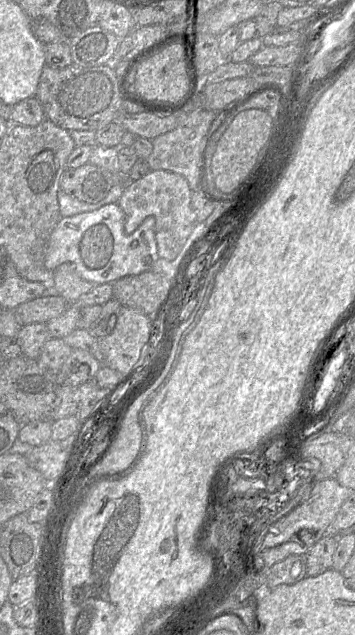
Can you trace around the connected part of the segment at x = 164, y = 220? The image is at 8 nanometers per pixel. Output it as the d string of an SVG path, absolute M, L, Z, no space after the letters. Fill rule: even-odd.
M150 170L140 179L128 181L118 201L118 205L125 214L124 231L127 234L133 233L147 217L153 216L156 220L155 239L158 256L166 260L174 260L196 224L196 215L191 208L191 196L192 190L187 180L182 175L167 170Z

